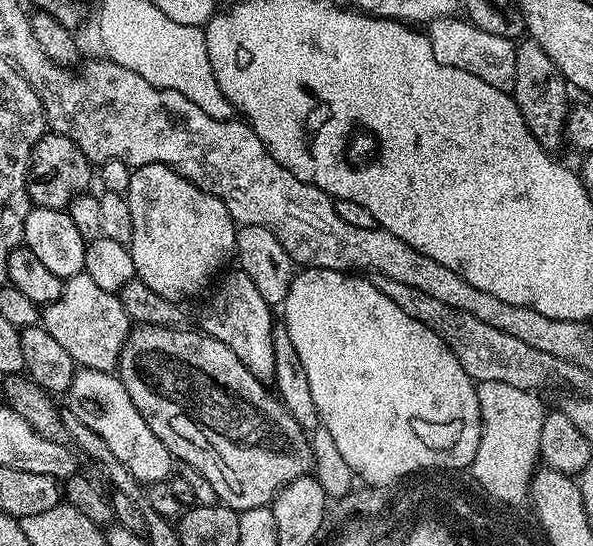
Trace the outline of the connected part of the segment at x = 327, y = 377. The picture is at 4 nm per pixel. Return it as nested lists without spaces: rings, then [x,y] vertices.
[[[303,268],[295,272],[292,279],[292,287],[288,291],[284,302],[286,309],[286,321],[284,327],[292,339],[292,347],[296,347],[296,355],[300,355],[300,363],[304,363],[304,372],[308,375],[308,384],[312,390],[312,400],[316,402],[316,411],[321,425],[328,428],[332,435],[332,443],[345,458],[348,467],[352,469],[359,480],[369,479],[372,483],[399,482],[407,475],[413,475],[419,471],[425,471],[428,467],[449,467],[451,463],[467,461],[468,454],[474,453],[474,445],[478,441],[478,435],[482,427],[480,419],[480,403],[478,402],[478,386],[460,367],[460,359],[456,359],[454,352],[424,323],[412,319],[384,291],[374,286],[373,280],[362,275],[351,275],[340,269],[308,269]]]

